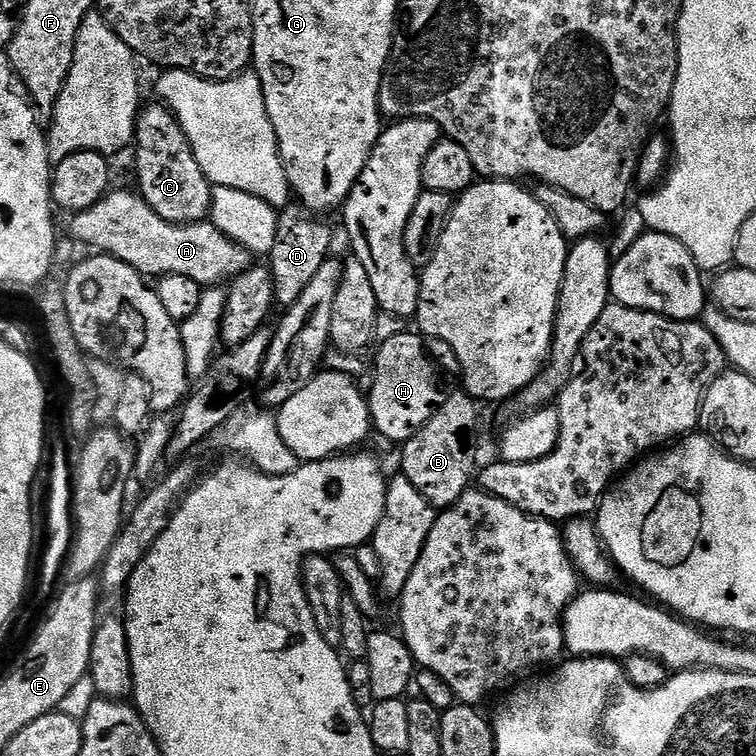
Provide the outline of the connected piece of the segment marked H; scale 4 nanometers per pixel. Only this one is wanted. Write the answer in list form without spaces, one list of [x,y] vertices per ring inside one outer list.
[[[407,330],[383,341],[376,352],[376,373],[372,376],[372,393],[369,391],[366,399],[368,412],[372,416],[373,429],[377,433],[380,431],[388,440],[397,440],[397,442],[409,440],[414,434],[418,434],[418,430],[422,430],[422,426],[430,422],[430,418],[434,418],[434,414],[444,405],[446,399],[444,384],[440,381],[440,376],[436,373],[427,350],[424,349],[424,343],[426,340],[423,335]]]

